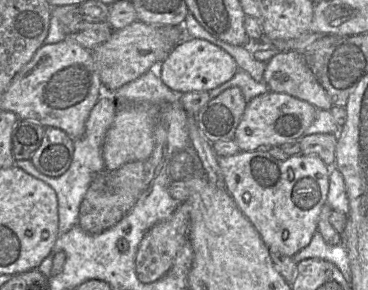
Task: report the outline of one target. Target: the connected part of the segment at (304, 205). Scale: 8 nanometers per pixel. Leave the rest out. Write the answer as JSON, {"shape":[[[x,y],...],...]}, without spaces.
{"shape":[[[267,149],[240,151],[232,156],[219,156],[218,163],[224,176],[226,190],[237,207],[253,224],[269,251],[292,257],[306,247],[315,232],[322,206],[327,203],[330,167],[315,155],[293,155],[277,160]]]}

